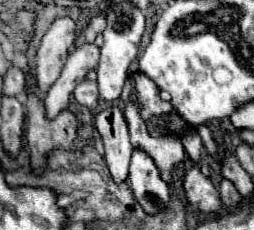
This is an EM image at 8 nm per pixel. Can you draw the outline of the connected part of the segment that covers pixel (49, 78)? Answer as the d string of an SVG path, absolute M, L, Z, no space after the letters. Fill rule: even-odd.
M69 17L57 19L45 33L37 49L37 61L35 61L37 95L45 95L49 87L57 81L73 41L75 41L75 23Z

